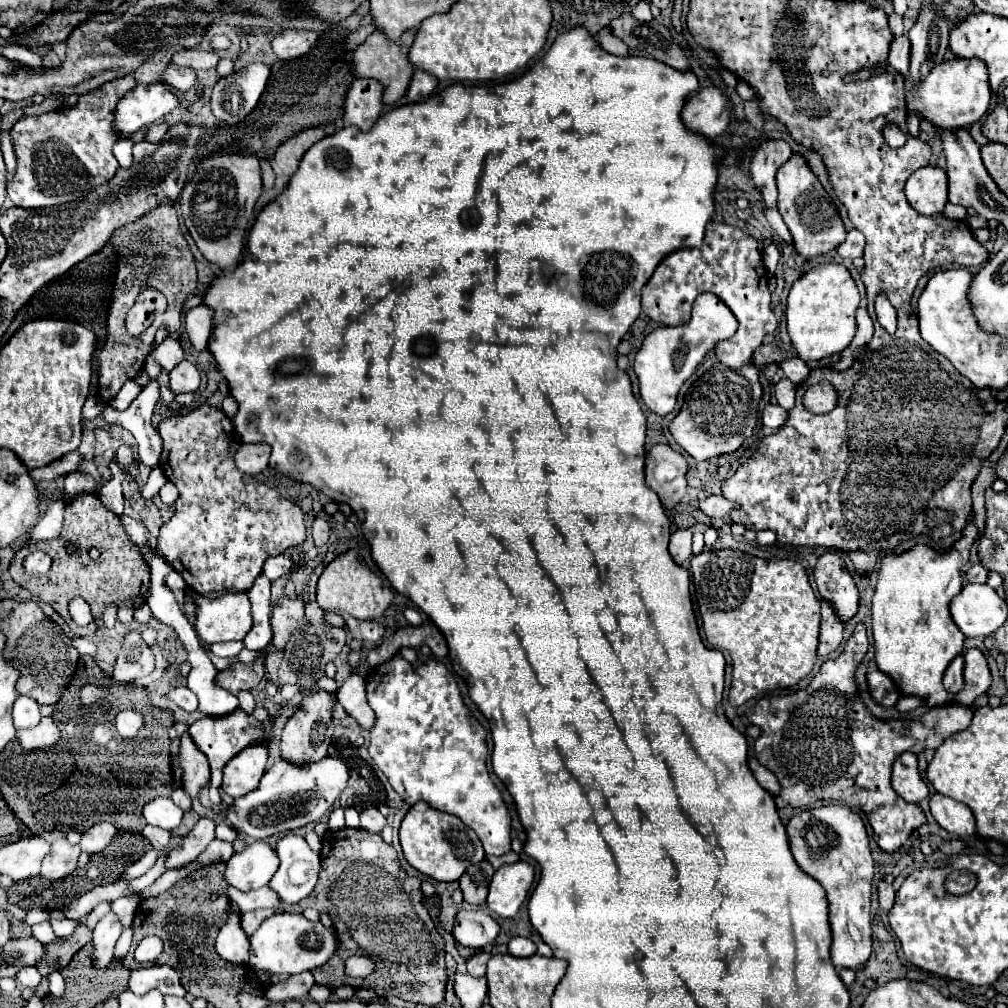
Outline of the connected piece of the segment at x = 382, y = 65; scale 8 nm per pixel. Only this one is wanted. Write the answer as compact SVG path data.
M412 28L412 32L404 32L400 40L388 40L388 36L384 36L384 32L378 30L370 34L354 52L354 64L352 64L354 76L376 78L378 82L382 82L384 84L384 104L396 104L408 90L410 78L414 74L412 62L408 60L408 52L414 42L414 36L416 36L416 28Z

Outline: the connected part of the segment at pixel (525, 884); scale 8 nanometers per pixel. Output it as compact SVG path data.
M528 862L504 864L490 882L488 906L502 918L514 918L534 882L534 868Z

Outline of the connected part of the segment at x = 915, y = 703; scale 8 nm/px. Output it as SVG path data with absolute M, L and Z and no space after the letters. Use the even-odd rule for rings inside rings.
M902 696L898 702L896 702L896 710L898 712L910 712L910 710L914 710L914 708L920 708L922 706L922 702L920 702L920 698L916 698L916 696Z

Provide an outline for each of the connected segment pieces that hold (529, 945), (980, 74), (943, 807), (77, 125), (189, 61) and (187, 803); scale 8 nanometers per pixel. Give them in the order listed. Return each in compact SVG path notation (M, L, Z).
M516 936L508 942L508 952L512 956L520 956L520 958L526 958L526 956L532 956L536 954L536 944L530 940L530 938L522 938L522 936Z
M954 58L934 66L918 88L918 92L912 92L910 86L906 92L908 110L924 116L940 128L970 128L970 124L986 114L992 98L986 64L976 58Z
M932 794L930 796L930 812L944 830L948 830L956 836L976 834L972 810L962 802L956 802L942 794Z
M128 74L124 78L112 80L112 84L100 86L100 90L86 92L78 98L78 104L72 108L60 108L42 116L22 116L12 126L12 146L16 152L16 172L12 180L8 182L8 198L14 202L14 206L20 208L46 208L70 202L72 198L78 198L80 194L88 194L102 182L110 180L118 170L118 160L112 154L113 145L120 140L117 131L112 128L116 102L136 84L134 74Z
M182 50L172 56L172 60L180 66L190 66L194 70L210 70L218 66L220 56L216 52L202 52L202 50Z
M180 782L178 784L178 788L172 792L172 796L170 796L172 800L174 800L174 804L176 806L182 806L182 810L188 810L190 806L192 806L192 800L190 800L190 796L188 796L188 792L184 792L184 784Z

